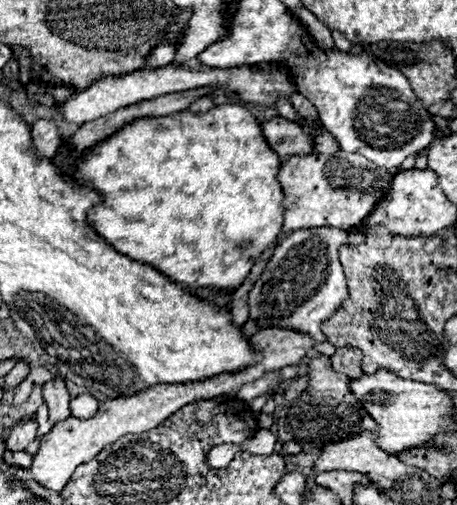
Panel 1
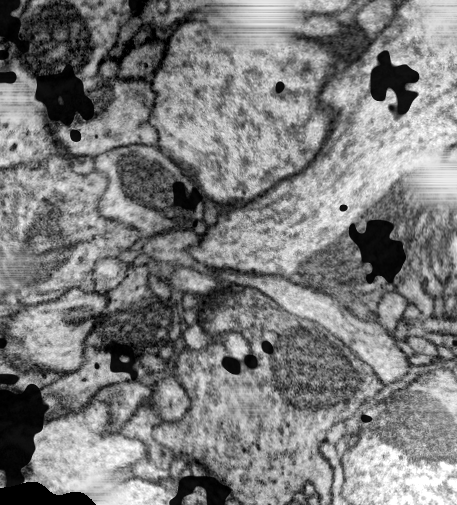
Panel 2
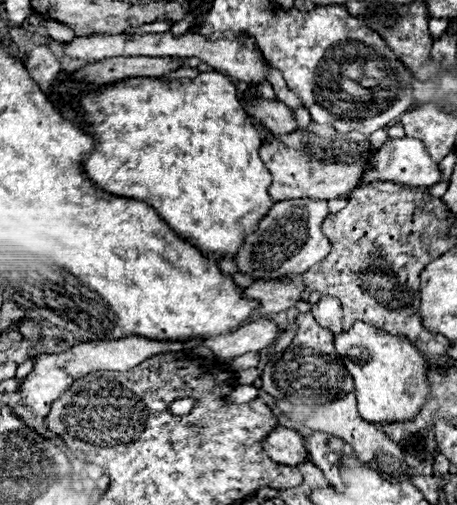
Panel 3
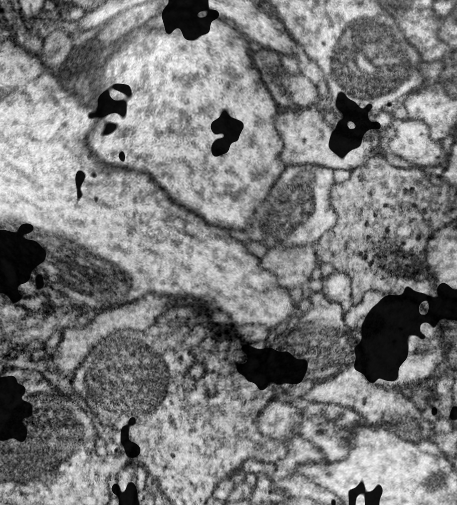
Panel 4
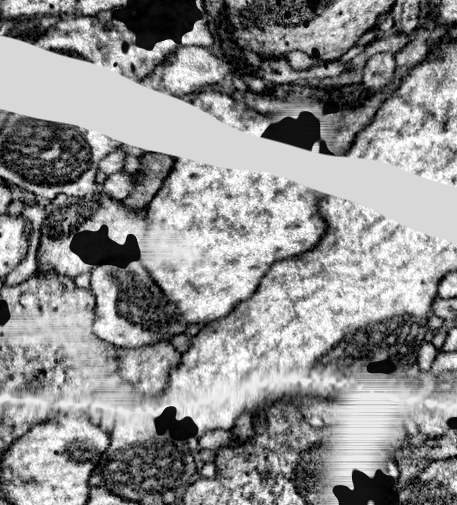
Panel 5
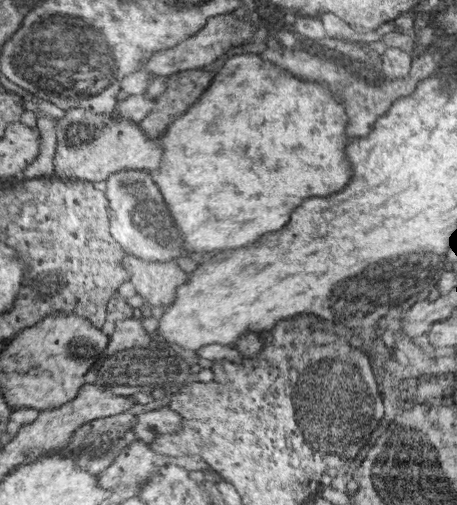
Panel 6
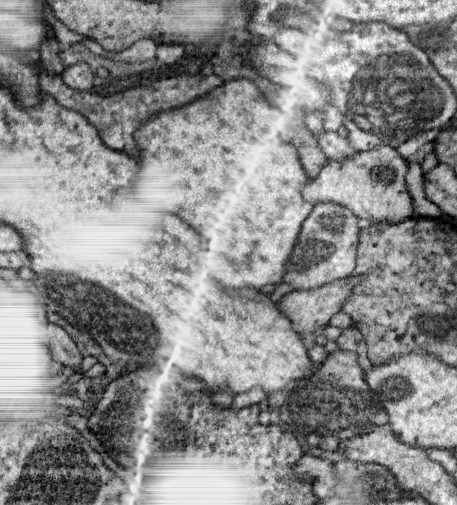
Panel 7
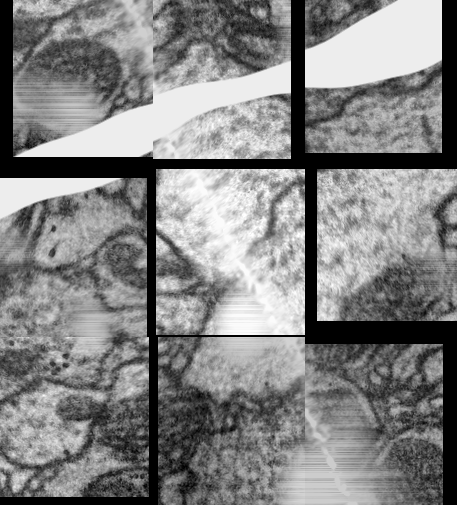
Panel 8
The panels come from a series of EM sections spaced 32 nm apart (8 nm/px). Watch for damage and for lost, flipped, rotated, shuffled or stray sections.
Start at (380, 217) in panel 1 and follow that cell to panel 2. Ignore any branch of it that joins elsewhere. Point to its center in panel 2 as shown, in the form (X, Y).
(20, 137)

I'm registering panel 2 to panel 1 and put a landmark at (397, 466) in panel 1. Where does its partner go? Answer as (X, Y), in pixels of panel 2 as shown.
(72, 382)

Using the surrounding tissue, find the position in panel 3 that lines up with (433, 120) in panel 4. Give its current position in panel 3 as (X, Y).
(434, 139)

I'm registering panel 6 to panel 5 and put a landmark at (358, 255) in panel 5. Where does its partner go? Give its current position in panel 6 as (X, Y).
(384, 199)

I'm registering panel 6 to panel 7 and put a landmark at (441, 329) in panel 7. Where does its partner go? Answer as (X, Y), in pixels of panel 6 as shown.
(39, 290)

